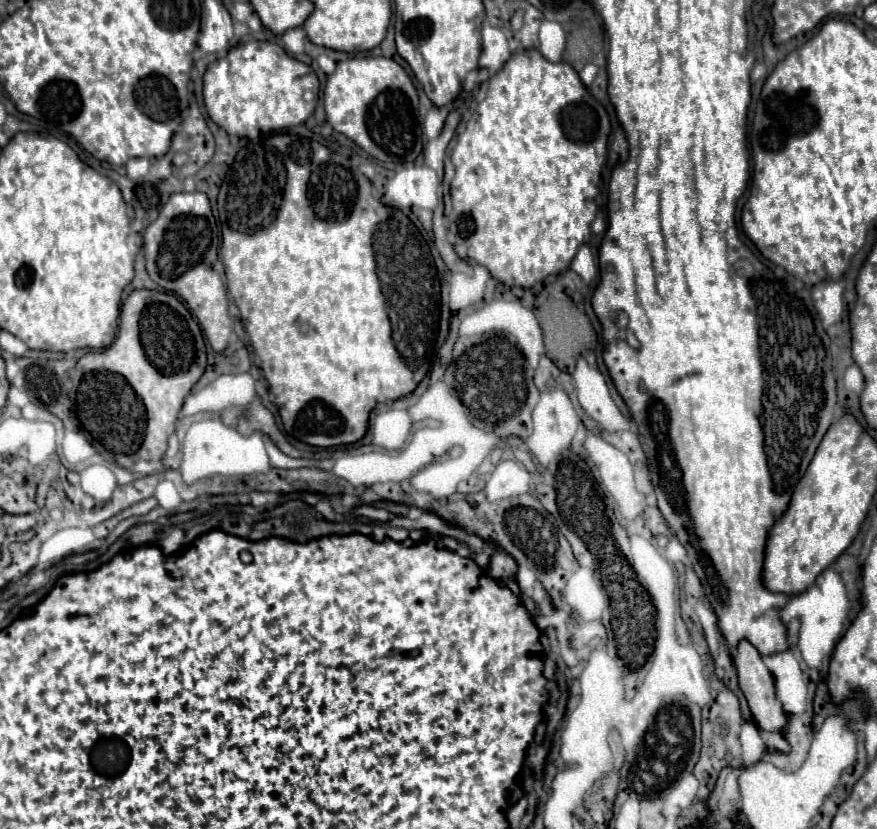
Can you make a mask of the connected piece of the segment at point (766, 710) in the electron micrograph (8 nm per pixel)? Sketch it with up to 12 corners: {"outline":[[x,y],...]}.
{"outline":[[746,639],[732,655],[738,685],[752,717],[782,731],[786,713],[774,679]]}

